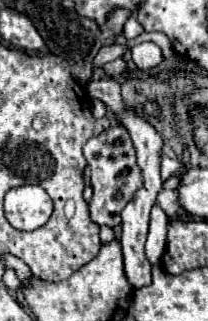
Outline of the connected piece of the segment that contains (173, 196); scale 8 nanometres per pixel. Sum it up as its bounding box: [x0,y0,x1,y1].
[157,178,179,212]

